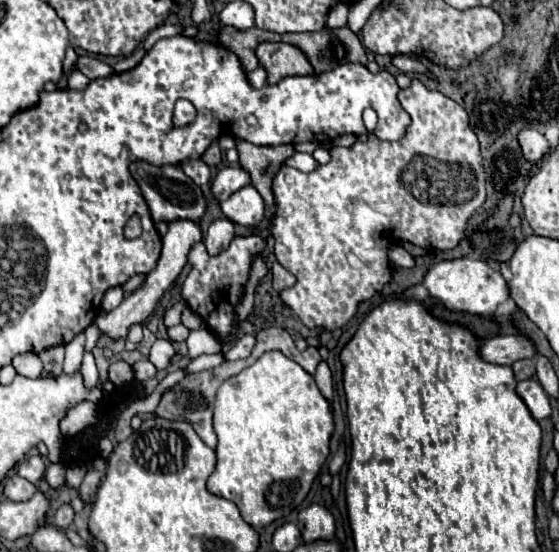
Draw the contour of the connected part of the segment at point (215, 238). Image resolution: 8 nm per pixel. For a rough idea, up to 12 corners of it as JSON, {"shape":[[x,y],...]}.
{"shape":[[226,218],[212,220],[204,244],[210,254],[228,248],[234,224]]}

